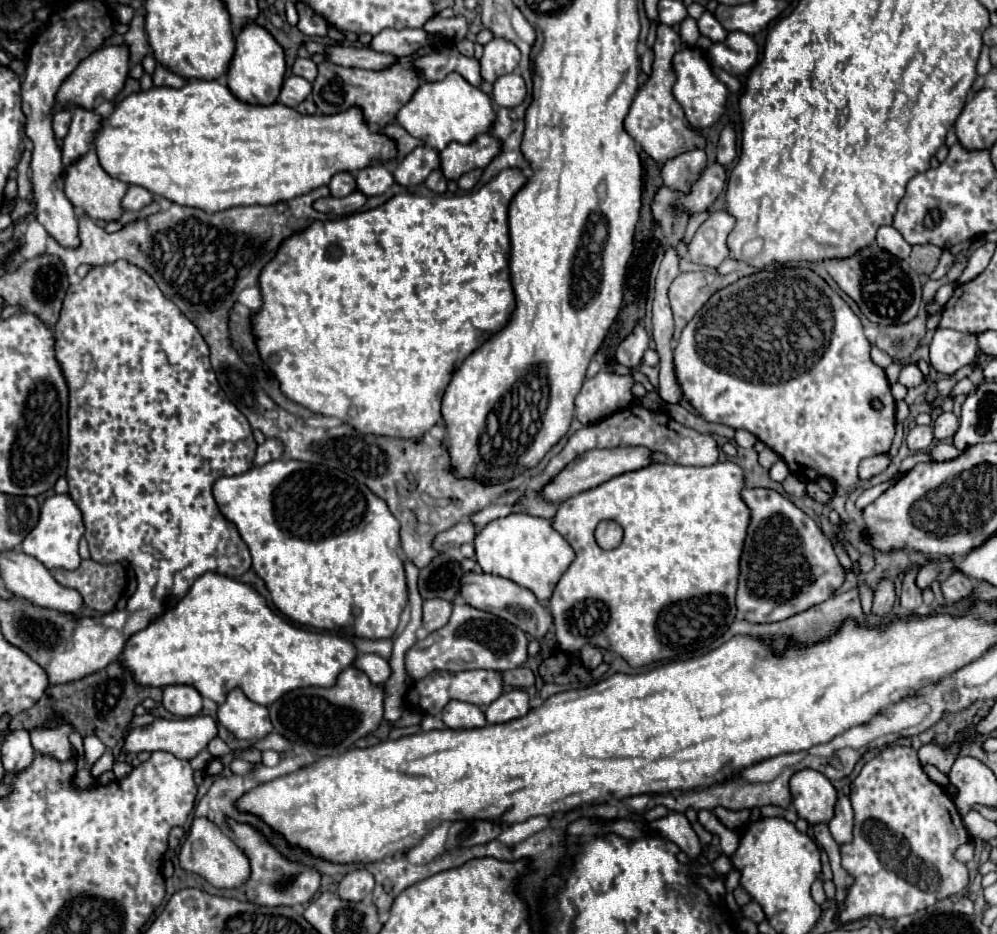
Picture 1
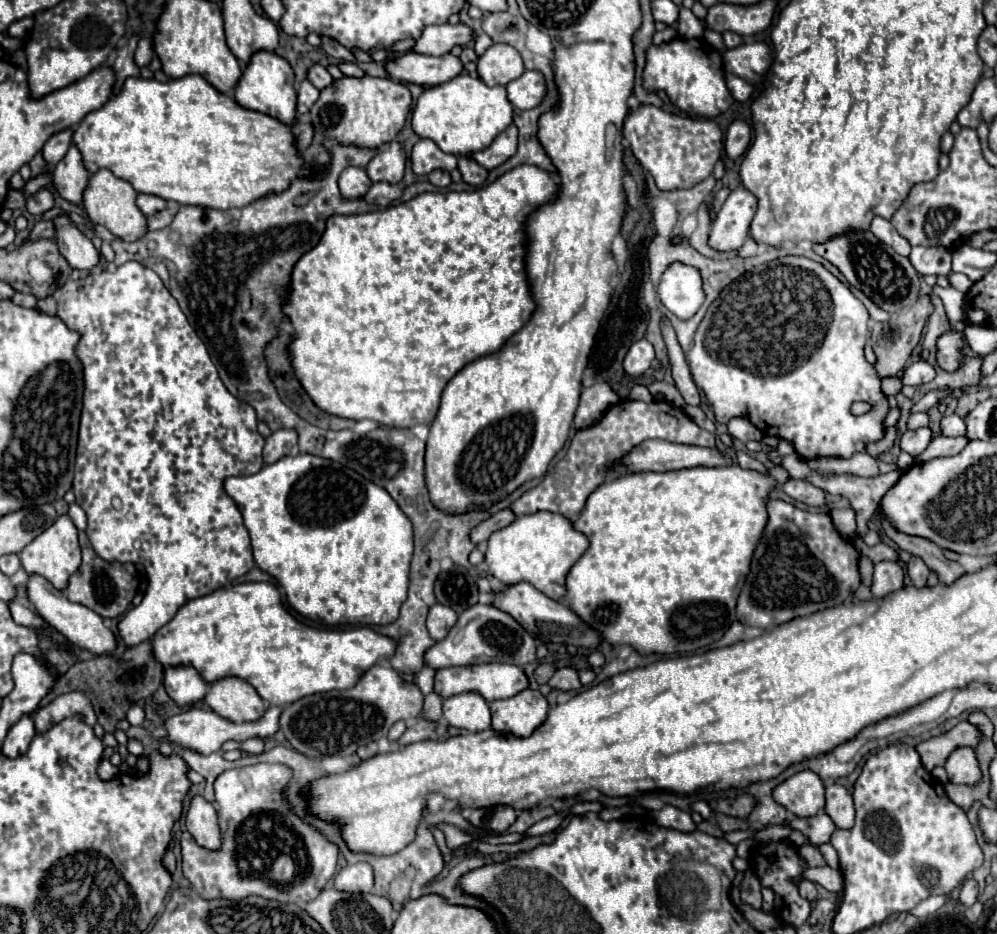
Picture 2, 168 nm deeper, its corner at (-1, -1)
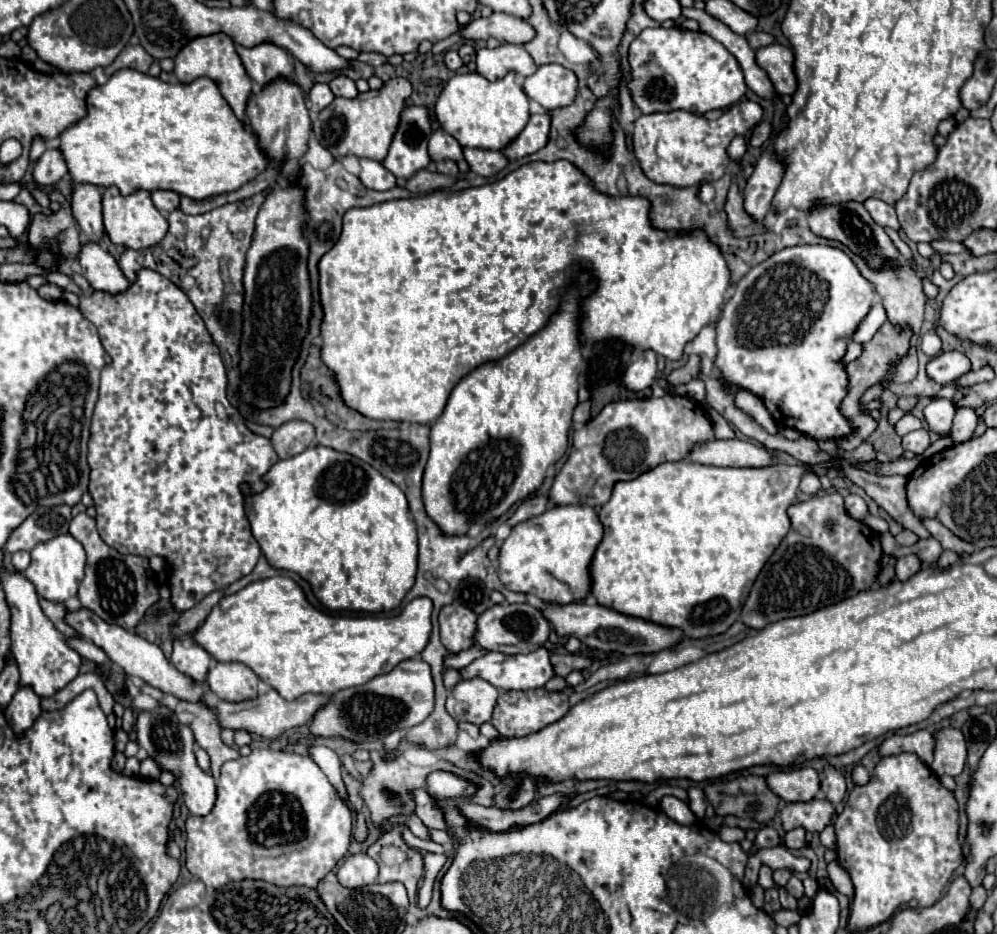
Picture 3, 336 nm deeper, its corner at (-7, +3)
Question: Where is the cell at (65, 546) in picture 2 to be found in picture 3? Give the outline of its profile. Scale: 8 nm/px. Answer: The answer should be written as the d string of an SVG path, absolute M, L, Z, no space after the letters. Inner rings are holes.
M60 534L48 542L40 542L34 546L30 554L32 554L32 562L24 570L24 576L36 586L36 592L42 598L66 602L68 598L76 596L78 584L82 582L82 576L84 576L86 554L84 554L84 546L72 534Z

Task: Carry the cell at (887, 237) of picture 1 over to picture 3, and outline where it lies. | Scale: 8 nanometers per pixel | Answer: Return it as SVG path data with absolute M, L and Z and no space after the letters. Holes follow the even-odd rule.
M874 198L866 200L864 206L866 206L866 210L870 212L870 216L874 218L876 224L880 224L880 226L884 226L884 228L888 226L888 228L892 228L892 230L900 230L900 224L898 224L898 220L896 220L894 206L890 206L890 204L882 202L882 200L874 200Z

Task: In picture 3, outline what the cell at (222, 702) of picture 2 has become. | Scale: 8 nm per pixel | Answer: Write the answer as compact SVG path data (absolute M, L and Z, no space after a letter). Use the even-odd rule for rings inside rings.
M214 662L206 682L226 702L254 700L258 696L258 676L240 662Z

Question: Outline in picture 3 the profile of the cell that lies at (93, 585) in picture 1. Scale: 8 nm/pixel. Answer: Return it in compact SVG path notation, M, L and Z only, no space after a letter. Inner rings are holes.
M80 512L70 520L70 534L84 546L88 562L86 576L80 582L78 598L84 608L96 612L102 620L118 624L122 628L134 630L138 620L148 612L148 608L158 600L156 576L148 566L148 592L146 592L146 558L142 556L122 556L110 548L96 532L96 520Z

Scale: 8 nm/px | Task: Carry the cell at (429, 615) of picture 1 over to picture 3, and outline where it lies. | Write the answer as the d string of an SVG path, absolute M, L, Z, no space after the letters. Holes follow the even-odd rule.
M458 602L444 606L438 614L440 640L450 652L460 652L472 646L472 634L476 628L476 614Z

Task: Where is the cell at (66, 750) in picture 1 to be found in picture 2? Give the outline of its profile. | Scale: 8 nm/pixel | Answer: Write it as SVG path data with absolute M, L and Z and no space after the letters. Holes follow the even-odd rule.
M68 692L34 712L36 730L46 732L50 726L62 722L64 718L68 718L72 714L84 714L86 724L90 724L90 726L96 724L96 712L92 708L88 696L84 696L84 692Z

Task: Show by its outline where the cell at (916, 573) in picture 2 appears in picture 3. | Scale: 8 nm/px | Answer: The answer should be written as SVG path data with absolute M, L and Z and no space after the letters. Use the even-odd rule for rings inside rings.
M926 538L926 540L918 540L914 546L900 546L898 556L906 556L906 554L916 554L924 564L934 564L942 554L942 546L934 538Z

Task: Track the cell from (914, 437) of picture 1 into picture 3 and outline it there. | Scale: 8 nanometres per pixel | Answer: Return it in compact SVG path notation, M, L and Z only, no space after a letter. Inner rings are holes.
M920 428L920 430L914 430L910 434L906 434L902 438L902 446L904 450L910 450L914 454L922 454L928 446L930 446L930 436L928 436L928 430Z

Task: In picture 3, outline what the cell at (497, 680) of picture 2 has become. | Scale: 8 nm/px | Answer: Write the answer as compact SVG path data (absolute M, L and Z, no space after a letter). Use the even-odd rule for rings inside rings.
M542 646L530 654L500 654L500 652L488 652L480 658L476 658L472 664L464 666L460 670L462 680L472 680L472 678L484 678L486 682L490 682L492 686L496 686L498 690L532 690L532 688L540 688L544 686L552 676L552 666L548 660L548 650Z

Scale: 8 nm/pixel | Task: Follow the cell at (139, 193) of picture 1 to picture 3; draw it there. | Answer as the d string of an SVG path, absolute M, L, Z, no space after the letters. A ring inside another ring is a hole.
M154 190L152 192L152 202L160 212L166 214L166 212L172 212L172 210L178 208L180 196L176 192L170 192L170 190Z

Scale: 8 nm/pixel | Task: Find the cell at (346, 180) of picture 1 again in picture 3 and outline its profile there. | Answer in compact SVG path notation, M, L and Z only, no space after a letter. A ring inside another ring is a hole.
M362 158L360 160L360 182L370 188L370 190L390 190L398 184L398 180L376 160L370 160L370 158Z

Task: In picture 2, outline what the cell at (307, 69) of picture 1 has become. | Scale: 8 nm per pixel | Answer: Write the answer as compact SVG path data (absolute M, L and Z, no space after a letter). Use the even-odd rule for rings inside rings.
M316 64L316 66L312 66L310 72L308 72L308 80L310 80L318 90L322 90L322 88L328 88L328 84L332 84L334 78L330 76L330 72L328 72L324 66Z

